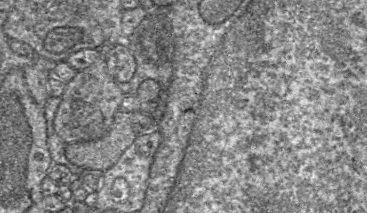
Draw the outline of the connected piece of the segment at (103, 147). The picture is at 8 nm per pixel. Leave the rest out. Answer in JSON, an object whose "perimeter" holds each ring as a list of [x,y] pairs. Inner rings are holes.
{"perimeter":[[[119,109],[111,128],[104,136],[97,140],[67,143],[65,156],[71,163],[84,169],[104,172],[117,163],[136,137],[131,126],[130,114]]]}

